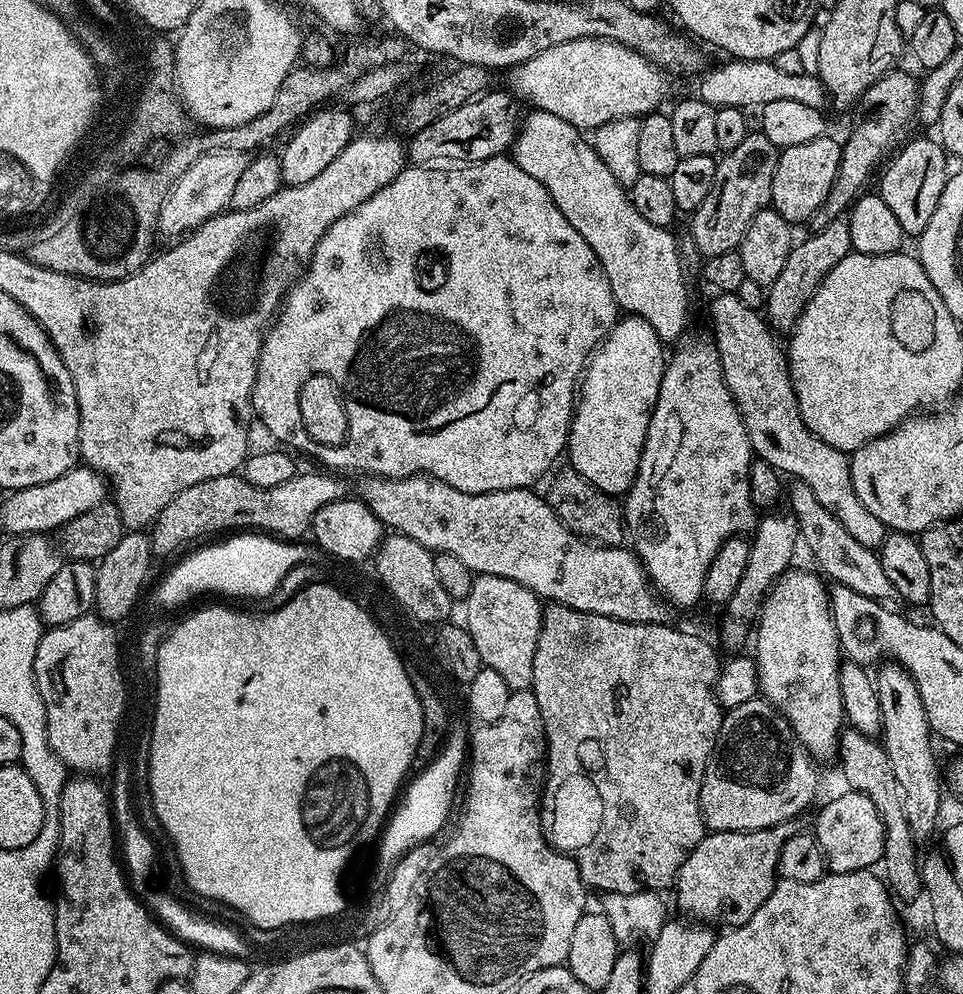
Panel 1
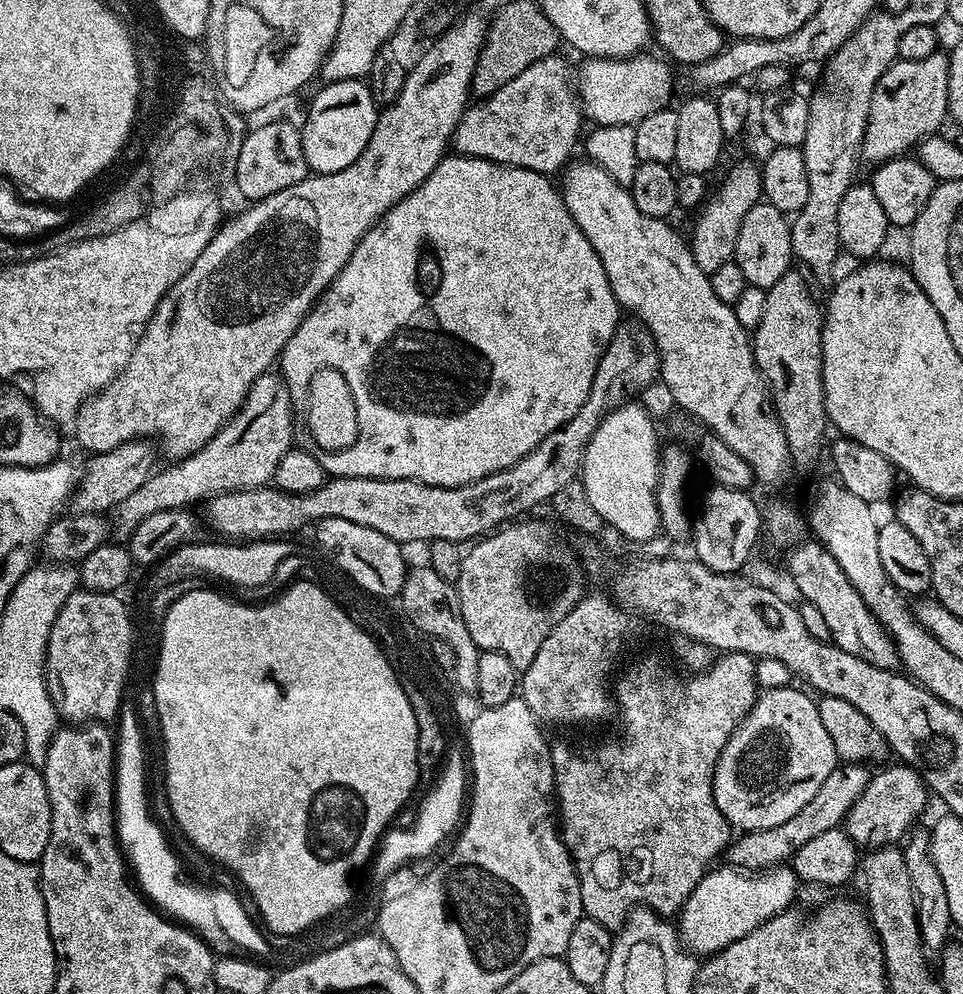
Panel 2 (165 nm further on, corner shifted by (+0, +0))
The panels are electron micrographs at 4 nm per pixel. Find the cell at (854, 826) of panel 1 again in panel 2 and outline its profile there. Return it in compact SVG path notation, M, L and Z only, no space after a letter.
M896 762L893 768L884 768L877 776L875 773L869 779L866 790L862 790L862 798L858 798L858 802L854 802L848 811L846 830L860 850L895 845L909 835L913 827L911 824L923 814L928 800L930 801L928 786L919 772L907 763Z

